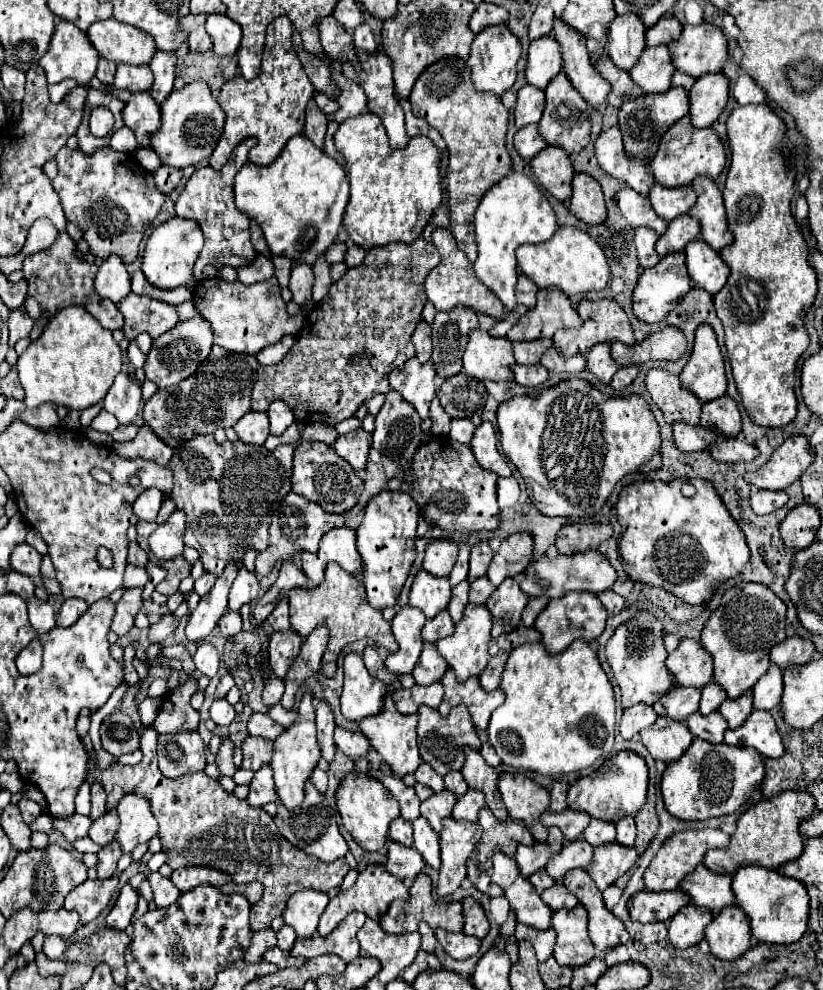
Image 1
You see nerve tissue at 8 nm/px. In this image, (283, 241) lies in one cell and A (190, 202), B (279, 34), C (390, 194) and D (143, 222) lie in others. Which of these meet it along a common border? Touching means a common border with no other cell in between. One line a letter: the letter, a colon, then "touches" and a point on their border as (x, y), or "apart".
A: touches (234, 194)
B: touches (278, 155)
C: touches (348, 197)
D: apart

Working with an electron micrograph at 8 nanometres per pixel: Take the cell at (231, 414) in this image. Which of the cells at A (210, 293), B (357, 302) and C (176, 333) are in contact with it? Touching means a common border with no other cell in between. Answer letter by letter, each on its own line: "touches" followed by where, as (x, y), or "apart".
A: touches (232, 352)
B: touches (253, 386)
C: touches (191, 374)

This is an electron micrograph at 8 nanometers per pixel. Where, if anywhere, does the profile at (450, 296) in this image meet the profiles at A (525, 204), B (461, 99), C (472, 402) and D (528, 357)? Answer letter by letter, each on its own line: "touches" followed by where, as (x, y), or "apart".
A: touches (487, 288)
B: touches (458, 247)
C: apart
D: apart

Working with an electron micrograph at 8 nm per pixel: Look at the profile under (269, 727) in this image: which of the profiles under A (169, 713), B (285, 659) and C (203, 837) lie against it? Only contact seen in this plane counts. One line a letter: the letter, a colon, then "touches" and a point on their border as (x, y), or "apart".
A: apart
B: apart
C: apart

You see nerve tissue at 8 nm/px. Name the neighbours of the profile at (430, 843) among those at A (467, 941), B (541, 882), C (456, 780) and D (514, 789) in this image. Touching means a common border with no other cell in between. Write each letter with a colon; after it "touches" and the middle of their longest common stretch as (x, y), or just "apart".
A: apart
B: apart
C: apart
D: apart

